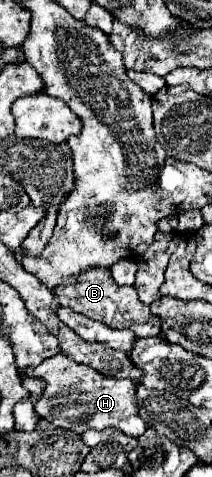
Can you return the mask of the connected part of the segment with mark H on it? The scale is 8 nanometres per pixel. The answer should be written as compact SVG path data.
M63 353L45 359L35 369L27 369L27 375L43 377L47 381L43 397L35 403L35 411L39 417L51 421L55 427L63 427L77 433L83 433L85 429L115 427L131 437L141 437L147 429L147 423L143 423L143 419L139 417L137 395L135 395L137 385L131 379L105 377L103 373L87 365L79 365L71 361Z

